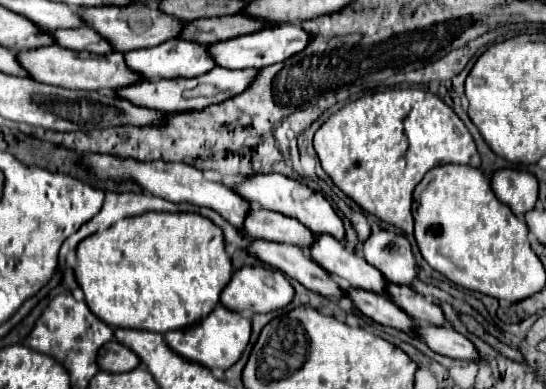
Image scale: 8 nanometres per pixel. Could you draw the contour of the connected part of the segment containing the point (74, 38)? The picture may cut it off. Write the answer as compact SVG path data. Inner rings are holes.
M58 28L52 30L50 36L54 36L54 42L62 48L70 48L70 50L86 50L86 52L94 52L94 54L106 54L106 50L110 50L110 44L106 44L106 40L102 40L102 36L98 36L96 32L90 32L90 28Z

